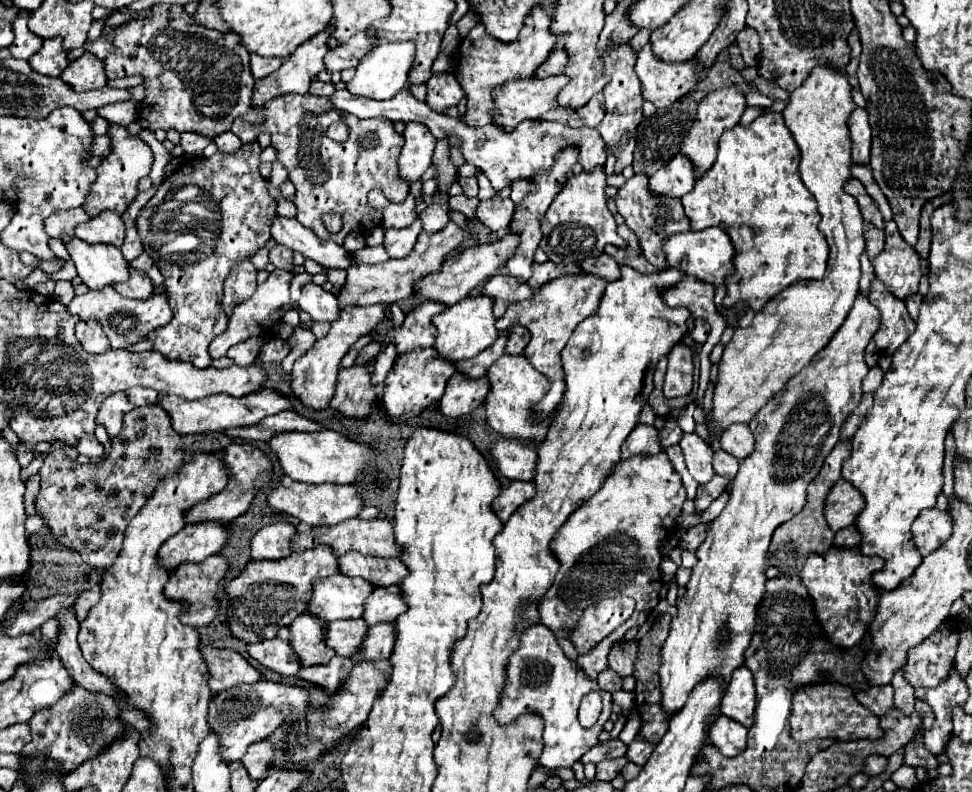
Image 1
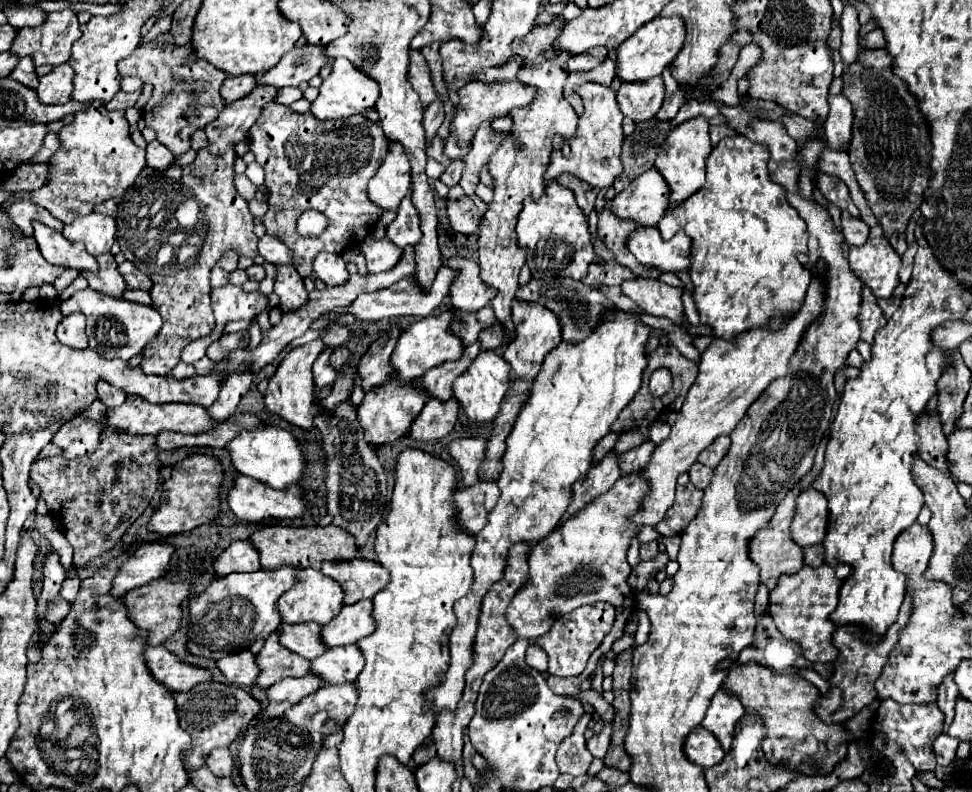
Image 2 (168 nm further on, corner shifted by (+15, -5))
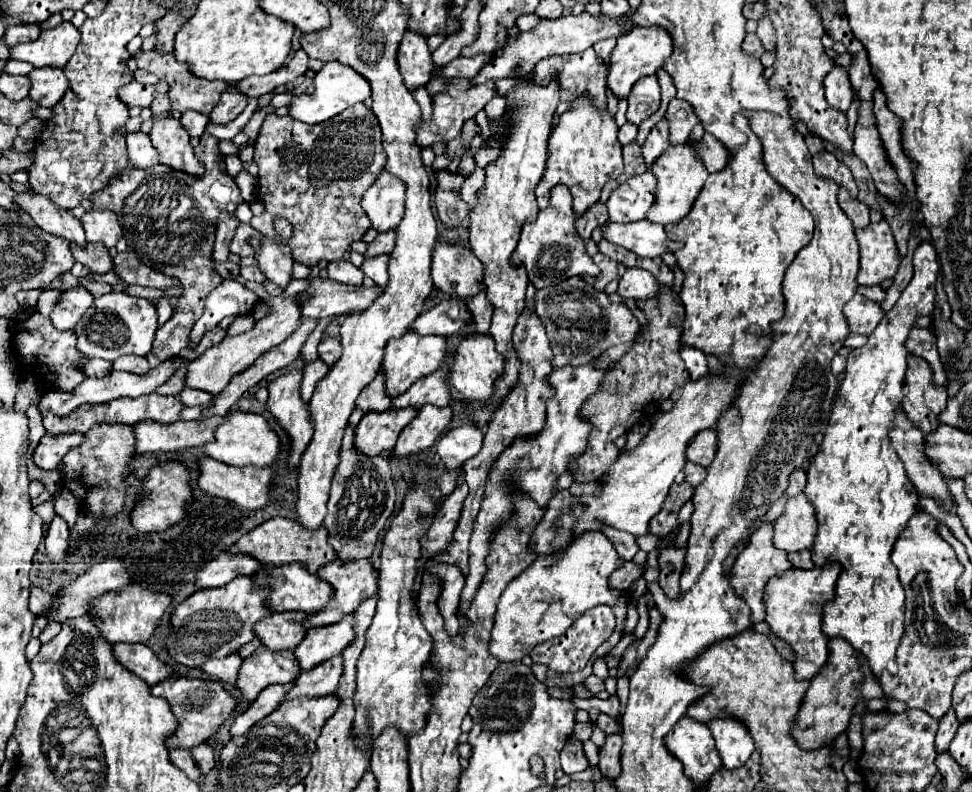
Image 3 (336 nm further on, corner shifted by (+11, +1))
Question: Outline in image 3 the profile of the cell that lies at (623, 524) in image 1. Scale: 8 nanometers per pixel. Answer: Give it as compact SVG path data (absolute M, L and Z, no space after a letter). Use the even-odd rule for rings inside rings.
M584 533L582 537L576 537L566 551L536 557L536 561L522 571L516 581L512 581L500 601L498 611L494 615L494 629L488 645L488 653L492 653L502 663L512 663L524 659L536 645L542 641L548 641L552 637L558 637L566 633L566 629L580 617L584 611L596 607L596 605L608 605L612 607L616 615L616 629L614 633L596 649L594 657L590 659L588 667L580 673L572 673L572 685L582 683L592 671L592 663L598 657L604 657L614 649L614 645L622 637L624 621L626 621L626 605L630 601L628 591L612 591L608 587L608 577L612 571L616 571L624 559L616 553L614 545L606 539L602 533Z

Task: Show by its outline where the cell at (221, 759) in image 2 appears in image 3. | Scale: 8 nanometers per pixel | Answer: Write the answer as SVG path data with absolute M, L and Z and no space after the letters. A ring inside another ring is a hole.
M198 745L190 753L192 753L192 759L196 761L196 765L200 767L202 773L208 773L210 769L216 767L216 759L214 759L214 753L212 753L210 745Z

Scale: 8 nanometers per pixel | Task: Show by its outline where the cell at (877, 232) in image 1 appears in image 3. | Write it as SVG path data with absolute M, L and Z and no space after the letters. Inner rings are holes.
M840 187L840 193L838 193L838 203L842 207L842 211L850 217L850 221L854 223L854 227L866 227L870 223L868 219L868 213L870 213L870 207L864 205L862 201L850 197L848 189L842 189Z

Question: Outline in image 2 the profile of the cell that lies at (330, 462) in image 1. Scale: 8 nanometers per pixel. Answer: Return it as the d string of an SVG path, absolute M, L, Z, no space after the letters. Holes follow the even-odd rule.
M266 425L264 429L256 431L242 431L238 437L234 437L226 449L230 451L232 463L242 475L248 475L252 479L258 479L270 487L282 489L288 485L298 485L300 479L304 479L306 473L306 459L304 459L304 447L298 443L296 437L292 437L290 431L270 427Z

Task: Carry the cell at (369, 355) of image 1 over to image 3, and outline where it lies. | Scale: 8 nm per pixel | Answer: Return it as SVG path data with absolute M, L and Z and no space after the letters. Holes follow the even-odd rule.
M324 337L318 345L318 357L326 363L326 365L334 365L340 359L342 353L342 345L338 339L334 337Z

